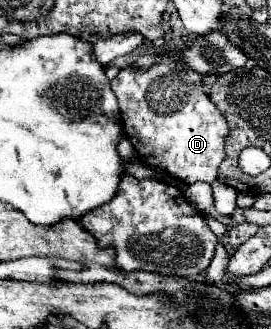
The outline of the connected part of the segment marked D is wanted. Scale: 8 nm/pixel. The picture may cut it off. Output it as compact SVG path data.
M143 54L111 80L117 96L123 130L141 162L169 172L185 184L217 180L217 168L225 158L223 138L229 134L223 114L199 84L201 76L169 56Z

